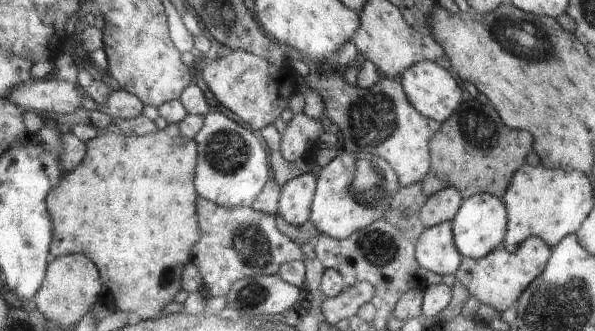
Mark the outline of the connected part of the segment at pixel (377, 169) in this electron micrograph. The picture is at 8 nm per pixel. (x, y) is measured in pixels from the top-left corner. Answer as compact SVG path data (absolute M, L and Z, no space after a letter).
M342 150L321 168L309 220L320 233L335 239L348 238L353 232L383 218L393 194L400 187L397 174L382 157Z

